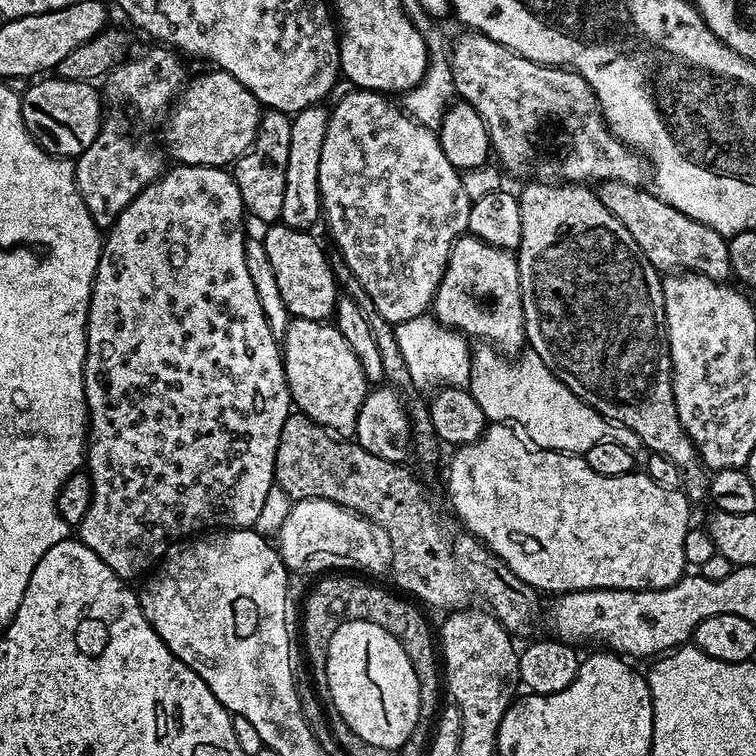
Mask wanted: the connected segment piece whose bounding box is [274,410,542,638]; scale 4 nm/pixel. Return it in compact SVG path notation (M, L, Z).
M292 410L289 411L286 422L282 422L282 434L278 438L274 484L284 491L292 502L329 500L338 506L349 508L359 516L365 516L371 524L383 530L390 549L390 573L392 572L393 582L397 584L395 587L401 593L415 598L421 605L429 604L432 608L455 610L467 609L477 603L475 600L481 600L479 603L491 612L513 637L531 637L531 632L536 628L536 619L539 616L541 619L542 616L541 593L522 582L522 578L518 578L518 574L514 574L514 570L510 570L510 566L506 566L502 558L489 552L471 532L459 530L460 532L452 533L440 521L440 516L436 513L435 506L428 501L423 486L412 477L411 470L404 467L408 466L394 460L378 458L378 454L370 454L370 450L357 444L355 439L341 438L314 422L306 413Z

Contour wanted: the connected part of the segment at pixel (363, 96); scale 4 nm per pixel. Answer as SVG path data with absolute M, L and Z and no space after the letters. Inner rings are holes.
M353 90L347 92L344 96L339 97L335 102L336 105L331 105L328 114L328 125L326 126L326 142L322 142L322 162L318 162L318 186L320 187L320 203L322 205L322 216L326 221L328 220L328 228L332 231L332 240L334 243L340 247L340 252L342 255L342 262L346 266L350 266L350 270L354 274L354 278L358 278L358 282L362 286L362 290L366 290L366 294L374 302L374 306L378 310L378 314L382 314L382 318L386 318L394 326L402 322L408 322L412 318L418 318L419 316L425 315L432 307L432 299L436 296L436 291L438 286L442 282L442 274L446 270L448 265L448 259L452 253L452 248L455 246L457 240L461 236L468 232L468 223L470 222L470 210L472 209L473 200L466 194L466 186L464 185L464 177L461 173L453 166L450 162L450 158L446 158L446 154L442 150L440 145L439 135L433 129L427 128L425 124L418 123L417 120L412 119L407 112L404 111L403 107L399 103L391 104L389 97L387 95L381 94L379 92L369 92L367 90Z

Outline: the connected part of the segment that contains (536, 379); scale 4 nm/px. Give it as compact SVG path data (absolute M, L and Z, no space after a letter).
M480 346L471 353L472 369L470 370L467 389L472 393L474 402L482 406L485 417L492 422L507 422L515 426L537 448L549 448L555 452L570 452L583 454L590 450L590 446L598 446L603 440L618 442L618 446L626 446L626 450L635 453L641 447L640 439L634 434L634 430L623 428L621 424L613 424L598 410L594 410L582 398L578 398L571 392L557 376L550 371L538 358L538 354L528 350L521 360L507 360L507 355L501 354L495 347Z

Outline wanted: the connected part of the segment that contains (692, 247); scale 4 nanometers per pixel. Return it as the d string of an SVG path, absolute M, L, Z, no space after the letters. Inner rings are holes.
M605 180L597 189L600 201L620 222L630 230L630 238L646 254L646 258L664 274L698 272L711 280L727 281L732 276L728 242L710 226L682 214L670 206L655 191L617 180Z

